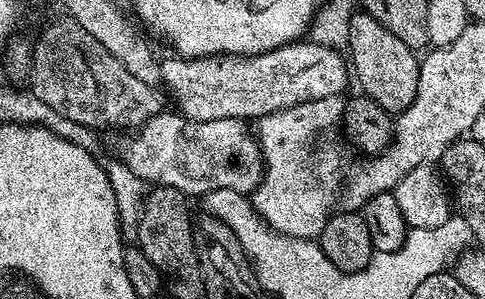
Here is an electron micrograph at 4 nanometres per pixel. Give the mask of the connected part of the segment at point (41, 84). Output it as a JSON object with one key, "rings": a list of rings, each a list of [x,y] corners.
{"rings":[[[70,18],[55,20],[34,41],[29,89],[37,98],[67,119],[88,130],[134,130],[161,110],[159,96],[150,84],[135,78],[93,34]]]}

